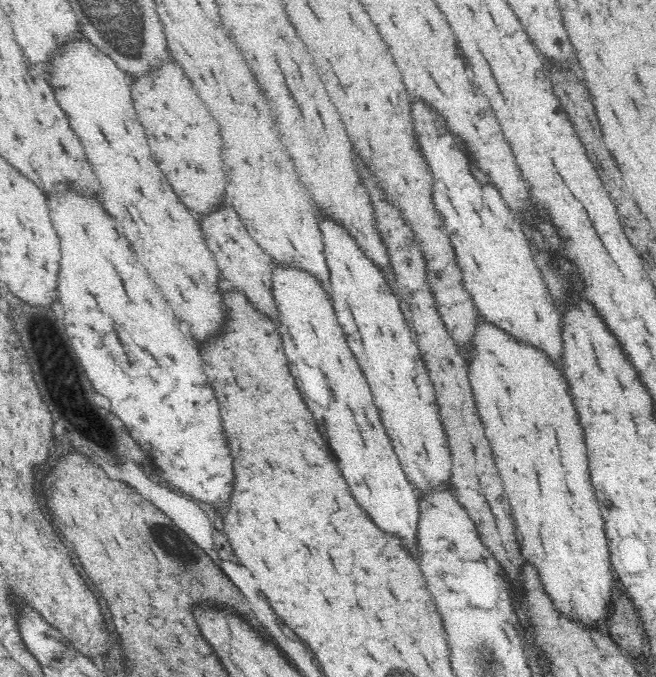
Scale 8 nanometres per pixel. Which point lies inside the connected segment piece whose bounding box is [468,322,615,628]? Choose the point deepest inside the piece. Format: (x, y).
(537, 441)

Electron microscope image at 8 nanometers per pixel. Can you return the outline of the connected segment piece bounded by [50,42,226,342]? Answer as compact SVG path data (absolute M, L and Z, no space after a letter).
M72 42L68 44L56 58L54 58L54 72L50 78L50 86L54 88L54 94L66 110L70 118L70 126L74 128L76 136L80 138L86 158L92 164L92 170L96 172L100 186L104 192L100 192L100 202L106 208L110 216L114 216L122 228L130 244L134 246L134 252L138 260L148 268L148 272L154 276L156 286L162 290L166 300L170 302L174 314L182 318L192 332L192 338L198 342L204 342L212 338L214 334L220 332L222 320L226 320L226 308L220 302L222 294L218 292L218 266L216 260L212 258L204 234L200 230L198 220L188 212L182 202L178 202L178 196L174 190L168 186L166 176L160 172L156 166L150 150L148 150L148 140L144 134L142 124L138 122L138 116L134 112L132 96L130 96L130 84L126 74L118 70L118 66L102 54L94 44L90 42Z

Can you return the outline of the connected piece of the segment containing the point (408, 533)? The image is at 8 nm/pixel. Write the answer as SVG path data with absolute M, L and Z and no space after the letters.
M274 270L274 304L280 312L280 334L282 334L282 346L288 358L290 372L296 380L296 386L308 404L310 412L314 414L318 422L318 430L322 430L324 438L328 440L328 446L332 448L338 468L344 476L344 480L350 486L352 496L356 498L358 506L368 512L368 516L374 520L374 524L394 536L400 536L402 544L416 554L416 528L420 520L419 496L414 486L406 480L406 475L400 468L398 456L394 452L389 434L379 417L379 410L376 408L370 385L361 371L355 356L348 346L346 336L340 327L331 296L322 285L318 284L310 274L298 272L298 270Z

